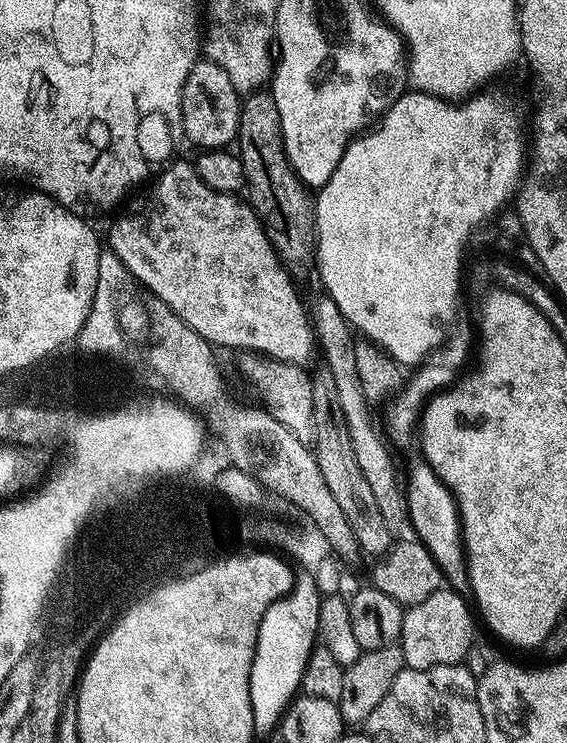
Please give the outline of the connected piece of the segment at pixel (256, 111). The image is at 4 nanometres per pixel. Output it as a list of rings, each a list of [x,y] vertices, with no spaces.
[[[257,90],[243,97],[240,105],[238,155],[244,167],[247,203],[252,205],[269,243],[291,269],[313,263],[316,250],[316,210],[313,197],[292,172],[282,142],[282,122],[271,91]]]

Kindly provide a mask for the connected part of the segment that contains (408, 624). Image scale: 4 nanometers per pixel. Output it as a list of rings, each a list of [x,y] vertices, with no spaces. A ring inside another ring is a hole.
[[[451,590],[435,592],[426,598],[426,602],[411,605],[405,611],[398,641],[404,651],[405,665],[424,672],[434,666],[461,663],[465,659],[463,656],[472,648],[471,611],[469,601]]]

